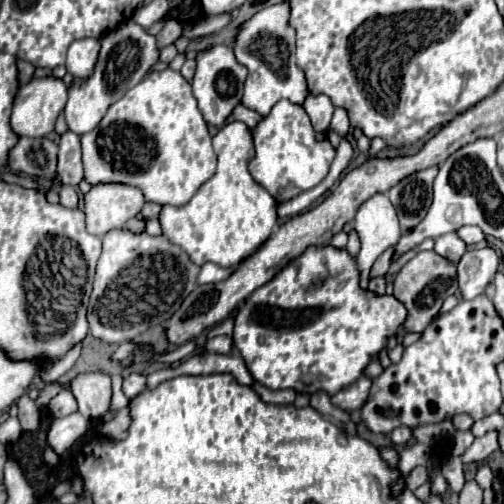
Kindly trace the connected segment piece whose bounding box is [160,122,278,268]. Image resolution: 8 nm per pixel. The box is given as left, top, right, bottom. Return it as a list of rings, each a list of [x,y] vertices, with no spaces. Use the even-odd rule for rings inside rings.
[[[228,122],[212,138],[218,170],[200,186],[194,198],[184,206],[164,206],[160,224],[164,236],[180,246],[194,264],[214,262],[224,268],[238,268],[242,260],[252,256],[270,236],[276,226],[276,200],[254,182],[248,164],[254,158],[252,130],[242,122]]]

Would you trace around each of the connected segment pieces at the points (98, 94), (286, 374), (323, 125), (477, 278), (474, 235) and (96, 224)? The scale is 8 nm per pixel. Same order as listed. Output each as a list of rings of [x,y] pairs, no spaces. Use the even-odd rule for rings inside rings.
[[[128,20],[116,30],[112,30],[108,36],[102,38],[102,50],[94,74],[84,80],[76,78],[68,92],[68,104],[64,108],[68,128],[74,130],[76,134],[86,134],[94,130],[102,116],[106,114],[108,106],[122,98],[130,88],[134,88],[156,62],[158,62],[156,40],[142,26]]]
[[[310,246],[274,280],[258,288],[242,304],[234,324],[234,346],[256,382],[270,390],[292,388],[304,394],[324,390],[332,396],[362,376],[370,356],[384,348],[388,336],[400,332],[398,326],[402,324],[402,318],[406,318],[406,308],[394,296],[376,296],[368,290],[362,290],[358,276],[356,260],[346,250],[332,246]]]
[[[324,94],[322,96],[308,96],[306,102],[304,102],[304,110],[306,114],[310,116],[310,122],[314,126],[316,132],[324,132],[326,138],[328,138],[328,128],[330,128],[330,118],[332,118],[332,112],[334,112],[334,106],[330,102],[330,98],[326,98]]]
[[[488,246],[484,248],[468,248],[466,254],[458,262],[458,290],[464,300],[472,300],[486,292],[492,284],[500,258]]]
[[[462,226],[462,228],[456,230],[456,234],[458,234],[468,246],[478,244],[478,242],[484,240],[484,234],[482,234],[482,230],[478,230],[478,226]]]
[[[92,186],[84,196],[86,228],[94,236],[104,236],[114,228],[124,228],[130,218],[142,212],[144,202],[144,194],[132,186]]]

